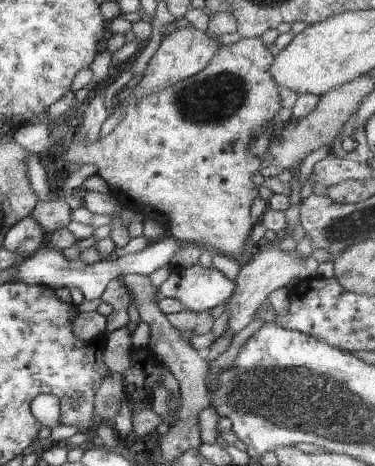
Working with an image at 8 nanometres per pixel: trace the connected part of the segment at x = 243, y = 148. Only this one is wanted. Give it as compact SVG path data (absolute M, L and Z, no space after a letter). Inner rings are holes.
M254 36L253 38L243 38L230 45L222 45L218 48L217 54L209 61L209 64L198 72L197 74L188 77L187 79L171 85L163 89L163 91L149 96L135 96L130 93L128 100L123 102L117 101L116 106L125 110L124 119L107 134L97 141L88 143L81 152L67 152L67 160L70 163L79 164L96 164L98 166L97 174L108 182L109 194L115 197L125 208L141 213L144 218L153 219L160 225L166 228L166 232L171 237L179 238L182 242L197 242L199 244L206 244L212 253L221 254L221 256L228 256L233 259L233 256L239 256L242 260L248 257L248 247L257 251L259 242L251 243L255 237L255 220L251 218L251 204L258 196L258 185L251 181L251 175L255 174L261 166L261 157L250 153L249 148L255 144L258 134L261 132L261 126L267 121L271 120L277 111L282 107L279 87L271 79L268 73L270 64L274 61L275 50L269 50L261 37Z

